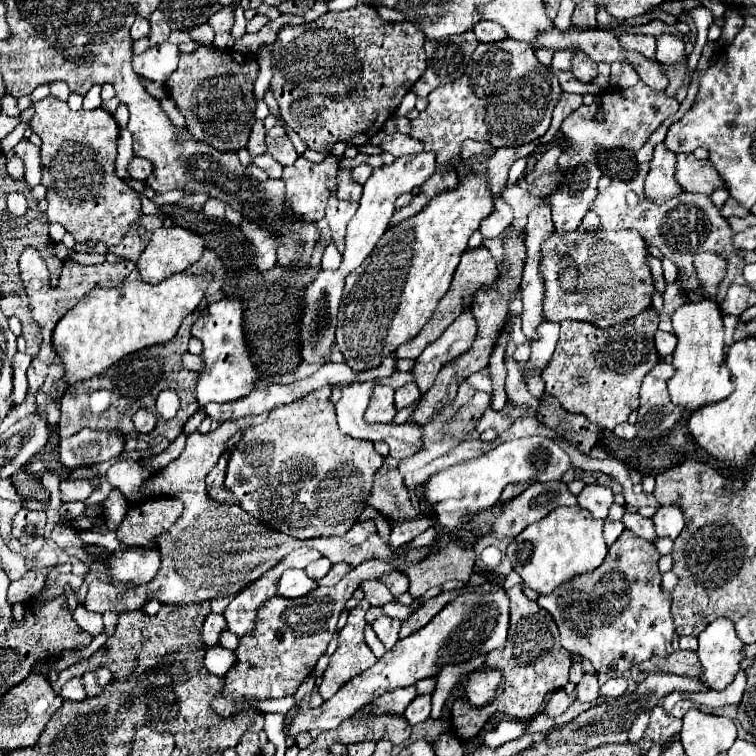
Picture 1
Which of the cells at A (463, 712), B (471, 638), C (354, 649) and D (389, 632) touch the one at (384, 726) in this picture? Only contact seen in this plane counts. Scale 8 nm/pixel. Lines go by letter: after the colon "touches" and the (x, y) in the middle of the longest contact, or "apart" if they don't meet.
A: apart
B: touches (342, 720)
C: apart
D: apart

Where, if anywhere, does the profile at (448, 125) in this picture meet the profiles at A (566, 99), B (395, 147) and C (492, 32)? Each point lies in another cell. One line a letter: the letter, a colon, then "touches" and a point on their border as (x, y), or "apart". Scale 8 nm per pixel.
A: touches (552, 116)
B: touches (417, 139)
C: touches (492, 42)

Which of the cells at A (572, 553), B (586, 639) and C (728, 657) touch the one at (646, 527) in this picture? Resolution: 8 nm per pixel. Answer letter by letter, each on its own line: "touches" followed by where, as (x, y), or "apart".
A: apart
B: touches (637, 535)
C: apart

